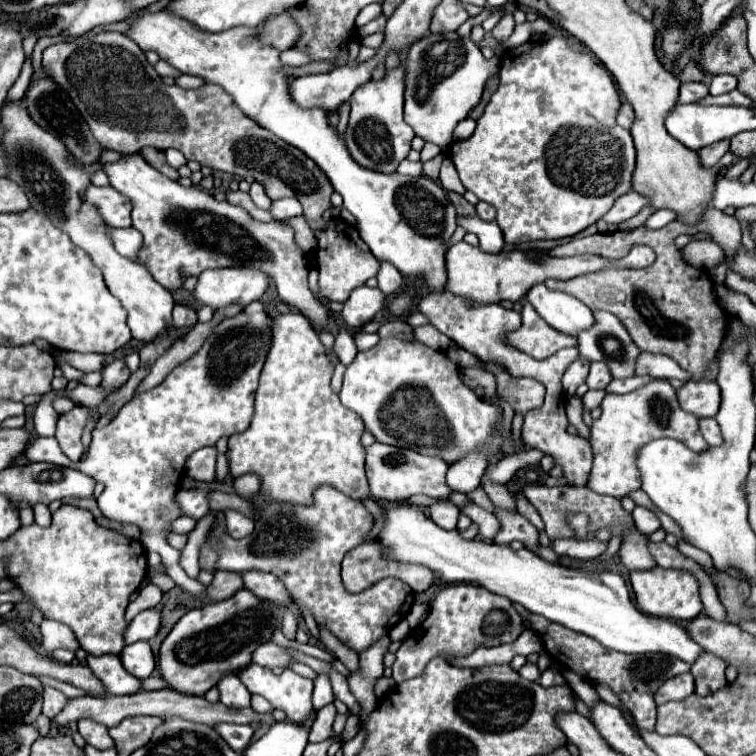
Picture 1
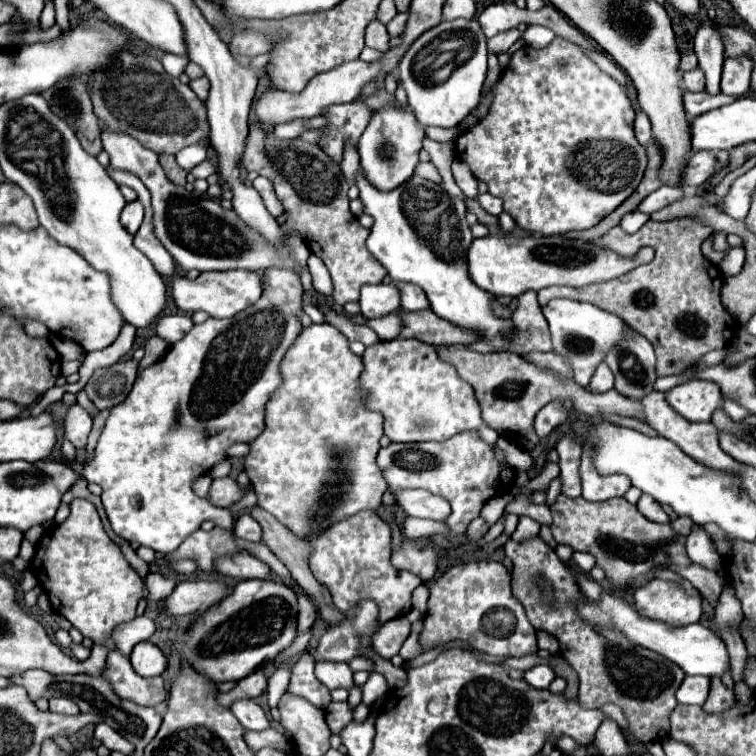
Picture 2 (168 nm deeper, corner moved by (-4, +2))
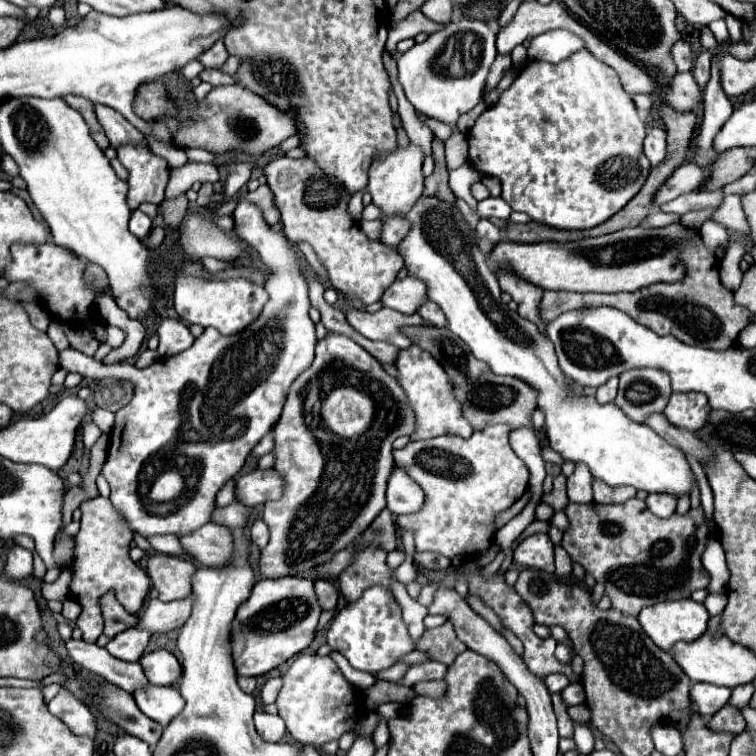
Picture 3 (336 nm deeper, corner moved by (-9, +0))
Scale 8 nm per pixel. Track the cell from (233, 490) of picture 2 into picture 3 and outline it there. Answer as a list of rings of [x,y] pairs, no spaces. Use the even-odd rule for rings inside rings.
[[[254,470],[250,474],[244,474],[236,478],[236,500],[244,506],[258,506],[268,500],[278,500],[282,494],[282,478],[274,470]]]

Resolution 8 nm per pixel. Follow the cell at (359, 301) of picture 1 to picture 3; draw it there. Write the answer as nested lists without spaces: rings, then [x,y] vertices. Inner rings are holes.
[[[406,276],[404,280],[396,280],[392,286],[384,290],[380,298],[382,306],[402,314],[414,314],[424,300],[426,300],[426,286],[422,286],[418,278],[410,276]]]

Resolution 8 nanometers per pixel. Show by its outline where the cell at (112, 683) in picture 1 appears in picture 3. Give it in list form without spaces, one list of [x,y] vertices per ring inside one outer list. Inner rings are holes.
[[[144,686],[134,692],[134,700],[138,708],[148,716],[166,726],[170,718],[178,716],[184,706],[184,698],[180,696],[176,686]]]

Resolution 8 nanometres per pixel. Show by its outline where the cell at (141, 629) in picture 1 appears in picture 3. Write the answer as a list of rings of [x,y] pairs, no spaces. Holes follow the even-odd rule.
[[[128,628],[120,634],[116,634],[108,644],[106,650],[120,660],[126,662],[138,662],[138,658],[144,654],[148,642],[150,642],[150,632],[142,628]]]

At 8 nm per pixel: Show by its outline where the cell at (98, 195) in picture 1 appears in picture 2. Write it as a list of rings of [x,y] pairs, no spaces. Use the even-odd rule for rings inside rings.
[[[139,200],[129,202],[121,212],[121,224],[125,226],[127,232],[135,234],[139,230],[141,222],[143,222],[143,204]]]

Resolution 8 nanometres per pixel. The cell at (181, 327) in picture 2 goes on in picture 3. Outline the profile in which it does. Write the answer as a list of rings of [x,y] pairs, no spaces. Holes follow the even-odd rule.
[[[164,318],[160,322],[158,336],[160,336],[160,346],[158,346],[160,358],[174,356],[174,354],[190,348],[194,342],[190,328],[182,320],[174,320],[174,318]]]

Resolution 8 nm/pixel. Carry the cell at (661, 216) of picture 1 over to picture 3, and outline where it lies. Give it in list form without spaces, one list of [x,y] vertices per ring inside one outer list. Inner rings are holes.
[[[731,243],[726,255],[719,262],[719,274],[722,284],[736,291],[741,284],[743,272],[740,268],[740,261],[745,254],[745,249],[741,243]]]

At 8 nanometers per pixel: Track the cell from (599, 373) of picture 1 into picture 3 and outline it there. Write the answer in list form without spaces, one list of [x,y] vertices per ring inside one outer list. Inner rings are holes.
[[[612,376],[598,388],[596,400],[600,404],[608,404],[608,402],[612,402],[616,398],[616,392],[618,392],[618,376]]]

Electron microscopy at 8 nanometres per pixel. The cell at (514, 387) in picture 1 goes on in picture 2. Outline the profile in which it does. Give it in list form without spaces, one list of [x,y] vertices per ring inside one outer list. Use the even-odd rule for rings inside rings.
[[[445,344],[445,346],[437,346],[437,354],[441,356],[441,360],[455,366],[461,380],[473,386],[475,398],[481,406],[481,418],[485,420],[485,424],[527,452],[539,446],[539,436],[535,434],[535,428],[533,428],[535,414],[553,400],[561,400],[561,402],[571,400],[575,410],[587,416],[617,414],[617,416],[645,422],[645,416],[641,416],[639,402],[629,400],[615,390],[609,390],[603,394],[589,392],[581,388],[579,384],[575,384],[573,380],[565,380],[557,376],[555,372],[549,372],[547,368],[537,368],[535,364],[523,360],[523,356],[513,354],[513,352],[481,354],[481,352],[471,350],[469,344]]]

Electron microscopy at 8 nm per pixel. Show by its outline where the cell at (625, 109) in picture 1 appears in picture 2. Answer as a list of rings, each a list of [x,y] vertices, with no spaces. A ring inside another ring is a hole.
[[[639,112],[635,118],[635,136],[643,146],[647,146],[651,142],[651,122],[645,112]]]

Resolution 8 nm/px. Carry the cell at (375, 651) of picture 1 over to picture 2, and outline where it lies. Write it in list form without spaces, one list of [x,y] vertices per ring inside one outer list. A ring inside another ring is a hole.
[[[405,616],[389,620],[381,626],[377,636],[373,636],[373,650],[381,658],[393,658],[395,654],[399,654],[399,648],[409,634],[411,634],[411,622]]]

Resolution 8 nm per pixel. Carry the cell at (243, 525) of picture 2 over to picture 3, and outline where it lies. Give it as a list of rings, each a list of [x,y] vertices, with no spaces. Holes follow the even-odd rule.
[[[254,520],[250,526],[250,542],[258,548],[264,548],[268,544],[268,526],[264,520]]]

